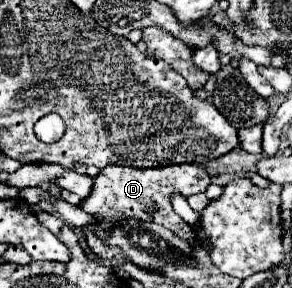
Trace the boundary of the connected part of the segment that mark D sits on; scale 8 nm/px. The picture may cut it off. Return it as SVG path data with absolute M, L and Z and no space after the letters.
M110 164L94 178L92 196L88 196L88 200L82 202L82 208L86 212L96 212L96 216L108 220L108 224L116 224L120 216L132 216L132 218L156 222L176 232L180 238L188 240L190 244L196 244L196 240L192 240L192 232L188 232L188 224L172 210L170 194L180 192L182 196L192 196L204 192L208 184L210 182L206 170L202 170L196 164L170 164L160 168L132 168L132 166Z

